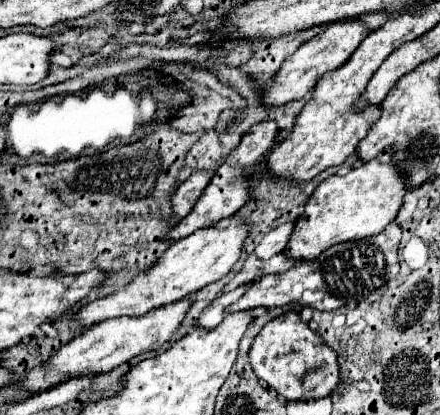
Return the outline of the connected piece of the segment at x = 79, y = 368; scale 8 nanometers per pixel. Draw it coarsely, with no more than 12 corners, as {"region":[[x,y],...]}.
{"region":[[189,298],[99,322],[17,386],[29,394],[111,372],[181,326]]}

